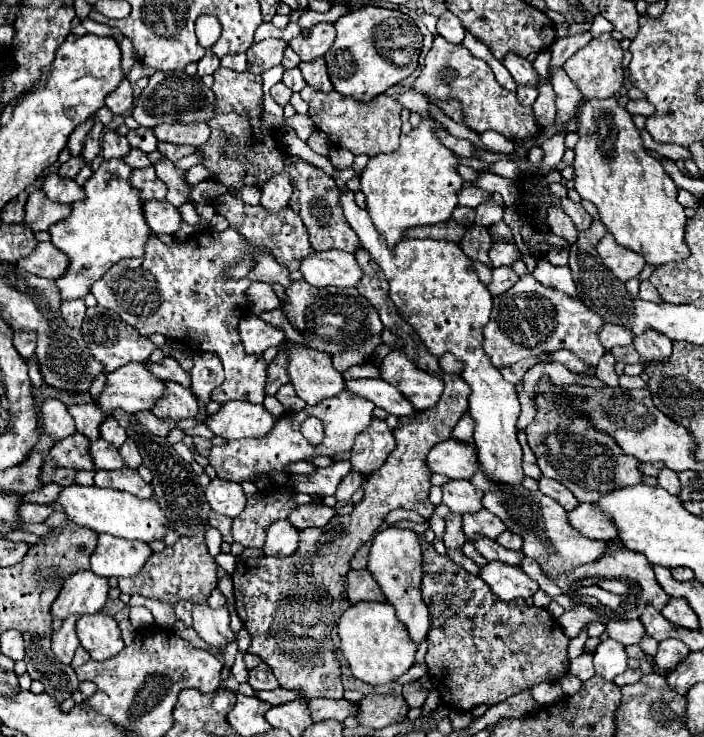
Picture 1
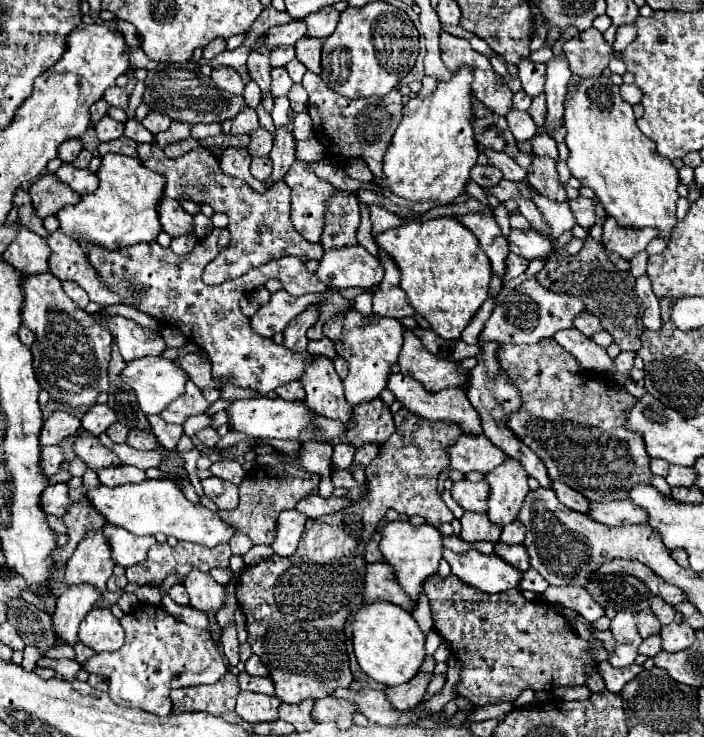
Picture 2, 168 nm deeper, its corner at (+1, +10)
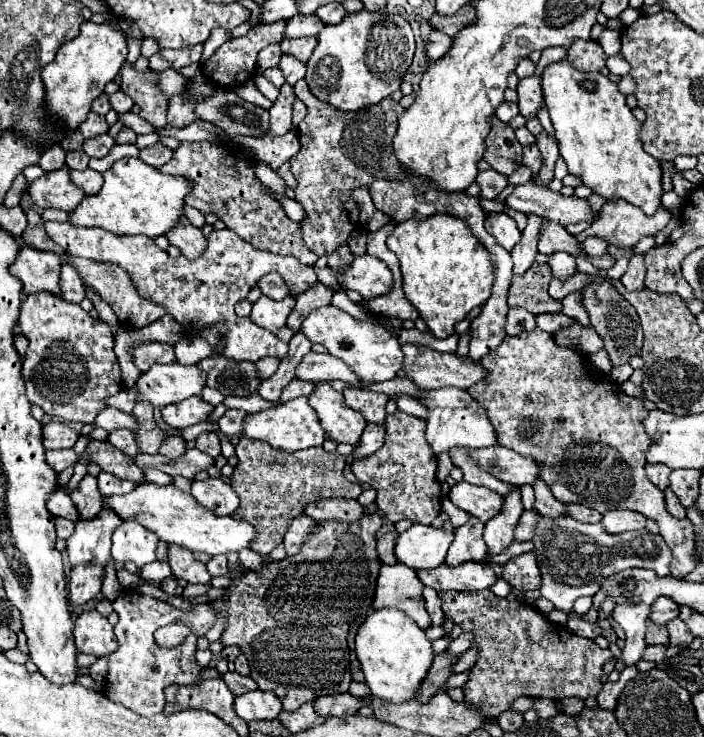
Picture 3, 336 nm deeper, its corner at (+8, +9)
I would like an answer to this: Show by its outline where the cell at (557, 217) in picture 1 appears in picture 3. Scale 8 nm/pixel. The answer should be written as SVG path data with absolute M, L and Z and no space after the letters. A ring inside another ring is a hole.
M534 143L534 145L524 147L524 159L522 159L522 163L524 163L526 167L530 167L530 169L532 169L532 179L536 179L536 175L538 175L538 171L540 171L540 167L542 167L542 155L540 155L540 151L538 151L536 143Z

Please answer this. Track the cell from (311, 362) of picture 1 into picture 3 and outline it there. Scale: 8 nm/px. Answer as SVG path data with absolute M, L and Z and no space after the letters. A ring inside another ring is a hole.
M328 381L314 383L314 389L308 395L308 403L318 413L322 429L336 443L356 445L366 423L364 417L352 409L348 409L344 395L330 387Z

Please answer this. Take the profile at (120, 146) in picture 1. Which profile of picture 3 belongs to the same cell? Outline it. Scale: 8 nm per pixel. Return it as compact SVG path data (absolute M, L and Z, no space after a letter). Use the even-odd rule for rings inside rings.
M90 113L88 119L80 125L80 133L86 137L86 139L92 139L92 137L98 137L98 135L104 135L108 133L108 123L102 115L96 115L96 113Z

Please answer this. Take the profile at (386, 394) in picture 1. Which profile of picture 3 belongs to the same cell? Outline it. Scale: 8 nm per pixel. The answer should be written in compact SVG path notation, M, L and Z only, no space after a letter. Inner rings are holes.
M444 387L436 391L420 391L420 403L428 409L426 417L426 439L434 453L440 455L452 447L488 447L496 445L494 427L488 423L486 411L464 391Z

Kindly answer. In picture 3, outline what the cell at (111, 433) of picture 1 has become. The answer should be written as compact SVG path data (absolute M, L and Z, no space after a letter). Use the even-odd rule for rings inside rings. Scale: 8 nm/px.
M116 429L116 431L112 431L110 437L108 437L108 441L110 441L114 447L118 447L122 453L130 455L130 457L134 457L134 455L138 453L138 447L136 447L136 443L134 443L134 435L132 435L132 431L128 431L128 429Z

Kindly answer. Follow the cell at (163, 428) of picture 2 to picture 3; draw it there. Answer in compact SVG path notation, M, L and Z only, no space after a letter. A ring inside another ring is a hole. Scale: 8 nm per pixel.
M166 435L160 445L160 453L166 457L172 457L172 459L178 459L180 455L184 455L184 451L186 451L184 439L176 437L176 435Z

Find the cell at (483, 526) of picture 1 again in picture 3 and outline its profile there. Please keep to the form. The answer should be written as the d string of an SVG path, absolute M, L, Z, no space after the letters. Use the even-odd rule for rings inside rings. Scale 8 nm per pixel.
M470 517L464 525L454 529L454 541L448 549L444 563L456 565L464 561L484 561L486 555L488 555L488 549L482 539L482 521L476 517Z

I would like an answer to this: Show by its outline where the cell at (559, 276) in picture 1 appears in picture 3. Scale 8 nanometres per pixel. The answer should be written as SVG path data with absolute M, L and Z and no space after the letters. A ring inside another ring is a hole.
M494 213L486 219L486 229L496 239L498 245L502 245L506 251L510 251L522 237L518 225L514 219L510 219L506 213Z

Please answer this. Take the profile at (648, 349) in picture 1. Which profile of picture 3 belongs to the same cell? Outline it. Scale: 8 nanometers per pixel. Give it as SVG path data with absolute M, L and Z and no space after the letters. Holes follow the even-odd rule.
M634 255L630 259L628 271L622 275L622 285L626 287L626 291L640 291L644 287L644 277L646 277L646 267L642 261L642 255Z

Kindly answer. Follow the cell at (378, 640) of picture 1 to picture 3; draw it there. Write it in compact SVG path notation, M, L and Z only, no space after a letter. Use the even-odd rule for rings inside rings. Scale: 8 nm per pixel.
M378 609L366 617L356 633L356 655L370 693L392 703L410 701L414 697L434 659L432 643L424 631L400 609Z

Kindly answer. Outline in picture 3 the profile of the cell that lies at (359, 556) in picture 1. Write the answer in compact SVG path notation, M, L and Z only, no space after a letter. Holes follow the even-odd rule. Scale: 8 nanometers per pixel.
M396 531L394 533L386 533L386 535L378 535L378 557L382 563L386 565L392 565L396 563L396 557L394 557L394 541L396 541Z

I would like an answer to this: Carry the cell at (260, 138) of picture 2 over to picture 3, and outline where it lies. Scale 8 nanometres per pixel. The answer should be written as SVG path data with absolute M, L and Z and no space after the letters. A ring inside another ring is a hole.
M298 15L296 19L288 19L288 21L286 21L284 39L310 37L310 35L316 37L322 27L324 27L324 23L322 23L320 19L316 19L314 15Z

